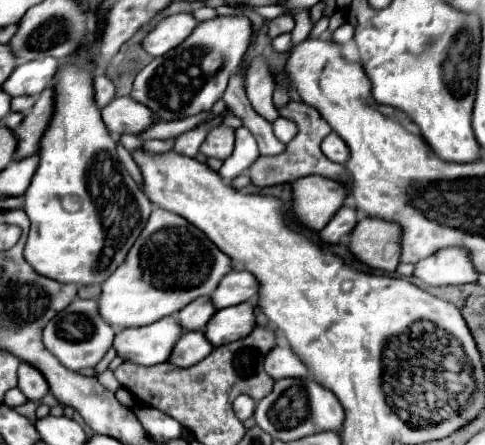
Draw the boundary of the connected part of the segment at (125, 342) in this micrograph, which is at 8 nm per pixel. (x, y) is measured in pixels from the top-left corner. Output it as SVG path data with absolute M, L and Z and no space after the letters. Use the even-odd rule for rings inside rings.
M175 316L161 318L151 326L121 330L113 340L113 348L117 356L127 362L153 366L153 364L167 362L181 334L183 328L177 324ZM143 358L153 358L153 360L143 360Z

